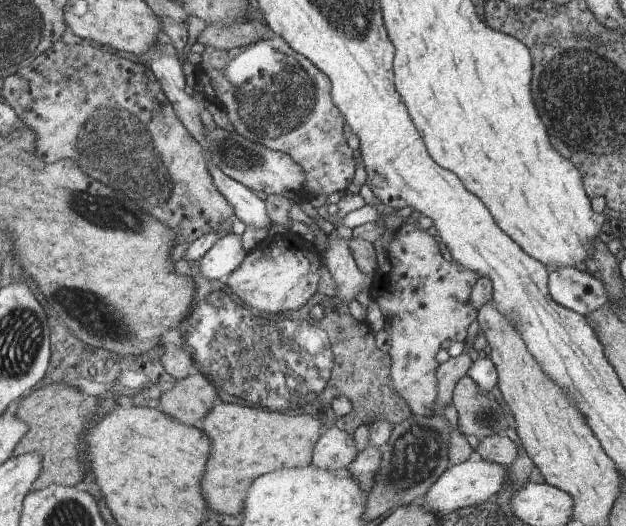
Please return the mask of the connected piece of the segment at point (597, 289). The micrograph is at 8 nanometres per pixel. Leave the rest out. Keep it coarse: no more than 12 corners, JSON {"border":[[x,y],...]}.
{"border":[[575,266],[549,269],[548,292],[581,316],[609,302],[604,283]]}

